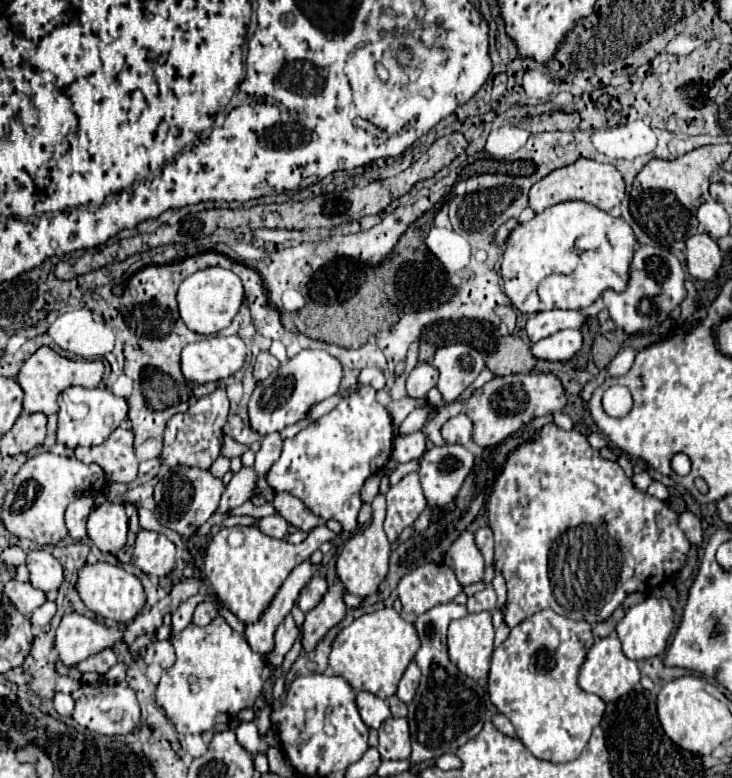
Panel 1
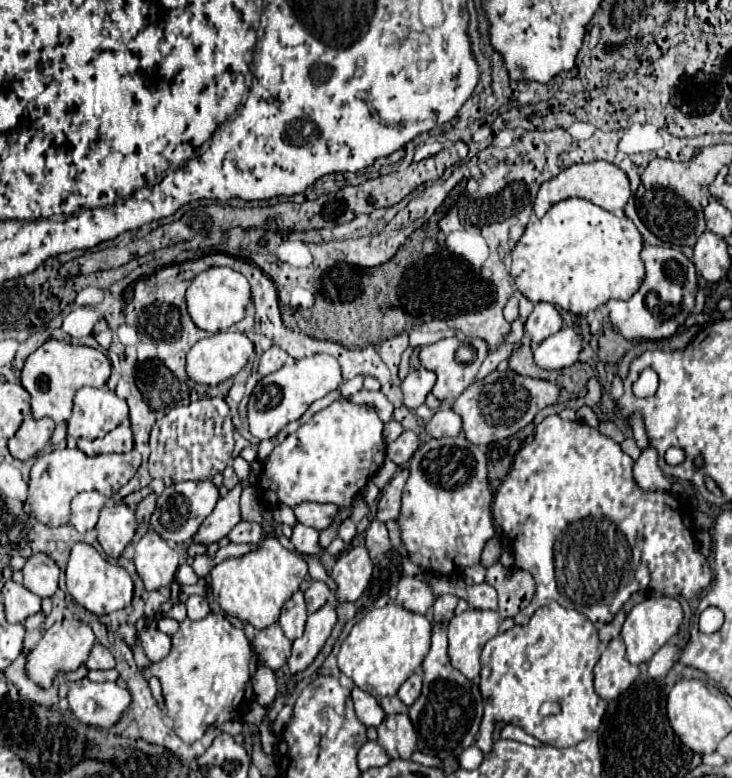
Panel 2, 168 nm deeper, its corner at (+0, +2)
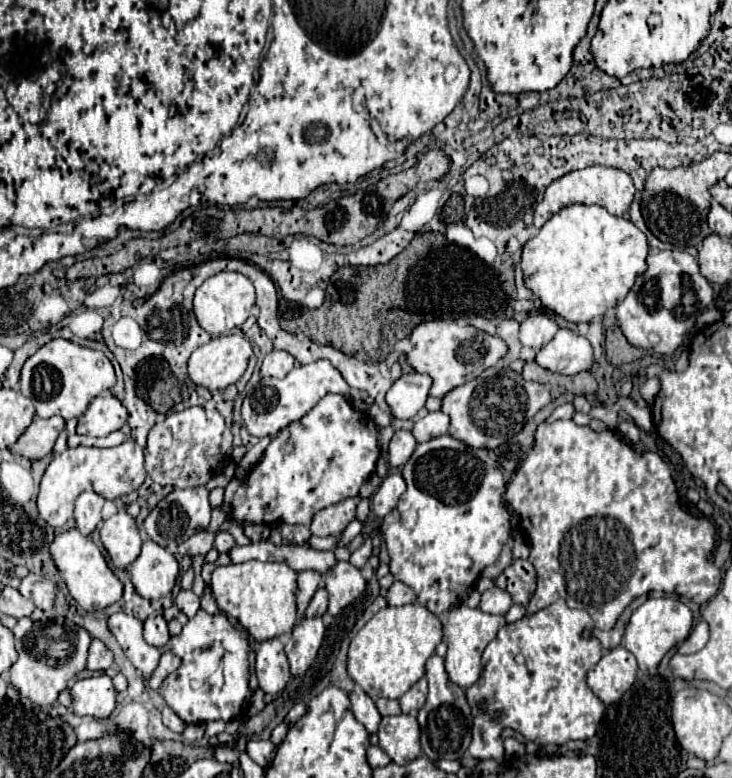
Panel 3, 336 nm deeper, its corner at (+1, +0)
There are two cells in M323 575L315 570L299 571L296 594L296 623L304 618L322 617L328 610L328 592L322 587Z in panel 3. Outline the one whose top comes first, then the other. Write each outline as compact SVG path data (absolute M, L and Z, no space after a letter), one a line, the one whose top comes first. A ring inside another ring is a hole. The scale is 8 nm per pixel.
M315 570L299 571L298 589L296 594L296 623L302 622L305 618L305 610L309 606L316 590L322 586L323 575Z
M319 587L316 590L312 600L307 606L305 610L305 617L306 618L313 618L313 617L322 617L324 613L328 610L329 606L329 596L328 592L324 587Z

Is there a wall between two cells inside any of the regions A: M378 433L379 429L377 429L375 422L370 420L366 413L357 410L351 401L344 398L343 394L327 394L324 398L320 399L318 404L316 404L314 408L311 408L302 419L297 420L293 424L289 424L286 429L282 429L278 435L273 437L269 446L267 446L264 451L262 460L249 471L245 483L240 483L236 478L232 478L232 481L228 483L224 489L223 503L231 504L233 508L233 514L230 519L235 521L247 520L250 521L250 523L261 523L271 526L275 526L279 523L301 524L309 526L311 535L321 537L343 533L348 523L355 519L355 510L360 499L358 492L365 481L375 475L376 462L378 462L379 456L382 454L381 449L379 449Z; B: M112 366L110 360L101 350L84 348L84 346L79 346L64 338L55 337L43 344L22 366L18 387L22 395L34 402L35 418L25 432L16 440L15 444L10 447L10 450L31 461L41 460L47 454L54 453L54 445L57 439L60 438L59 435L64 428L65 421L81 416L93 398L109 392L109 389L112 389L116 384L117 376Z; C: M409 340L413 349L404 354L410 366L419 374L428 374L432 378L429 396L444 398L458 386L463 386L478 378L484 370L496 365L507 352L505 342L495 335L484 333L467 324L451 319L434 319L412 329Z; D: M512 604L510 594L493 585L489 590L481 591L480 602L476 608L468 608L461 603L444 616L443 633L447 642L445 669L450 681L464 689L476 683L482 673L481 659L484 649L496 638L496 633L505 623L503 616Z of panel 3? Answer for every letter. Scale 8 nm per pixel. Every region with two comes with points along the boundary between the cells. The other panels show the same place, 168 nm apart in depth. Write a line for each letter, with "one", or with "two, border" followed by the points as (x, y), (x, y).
A: two, border (357, 497), (347, 497), (320, 509), (310, 519), (309, 525)
B: two, border (35, 417), (45, 418), (59, 415), (64, 421)
C: one
D: two, border (477, 608), (490, 613), (502, 616)

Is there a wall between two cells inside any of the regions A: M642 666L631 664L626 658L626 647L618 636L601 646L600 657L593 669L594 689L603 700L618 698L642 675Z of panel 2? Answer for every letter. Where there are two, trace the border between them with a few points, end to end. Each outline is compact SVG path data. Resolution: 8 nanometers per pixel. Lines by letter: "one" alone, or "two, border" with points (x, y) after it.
A: one

